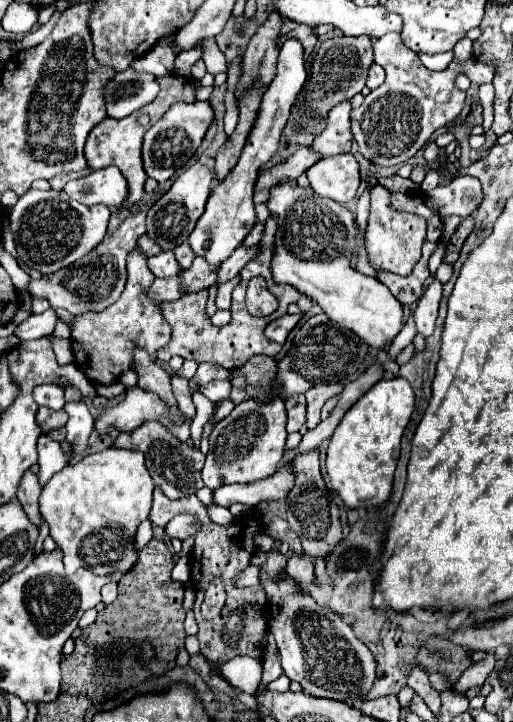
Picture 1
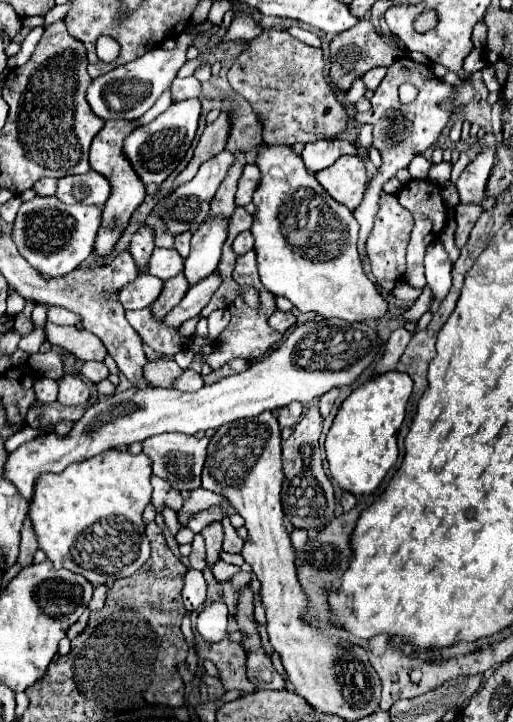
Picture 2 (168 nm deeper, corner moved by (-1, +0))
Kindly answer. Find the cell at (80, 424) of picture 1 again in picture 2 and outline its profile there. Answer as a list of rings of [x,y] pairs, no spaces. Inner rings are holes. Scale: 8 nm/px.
[[[64,374],[60,380],[60,392],[58,392],[58,402],[64,406],[78,406],[78,404],[86,404],[90,394],[88,394],[88,386],[82,382],[82,378],[78,376],[70,376]]]

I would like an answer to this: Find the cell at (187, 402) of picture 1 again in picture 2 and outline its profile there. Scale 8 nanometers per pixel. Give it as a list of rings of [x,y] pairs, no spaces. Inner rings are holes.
[[[150,360],[144,368],[144,376],[154,384],[162,388],[174,388],[176,376],[180,376],[184,370],[174,360]]]

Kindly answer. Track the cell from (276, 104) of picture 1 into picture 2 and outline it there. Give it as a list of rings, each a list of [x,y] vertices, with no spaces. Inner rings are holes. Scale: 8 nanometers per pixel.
[[[210,216],[192,234],[192,250],[184,264],[186,278],[192,286],[218,268],[218,260],[222,256],[222,246],[226,242],[228,224],[230,224],[230,218]]]

